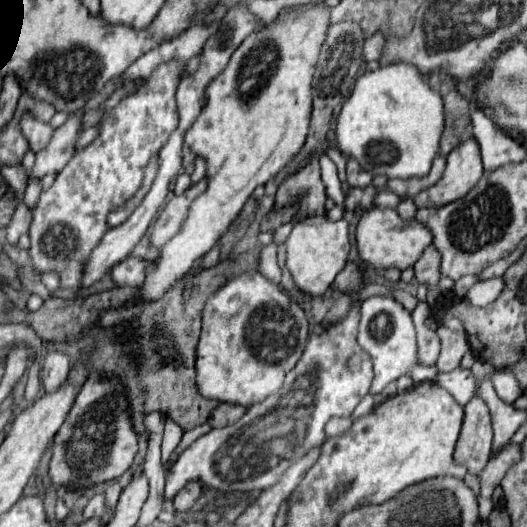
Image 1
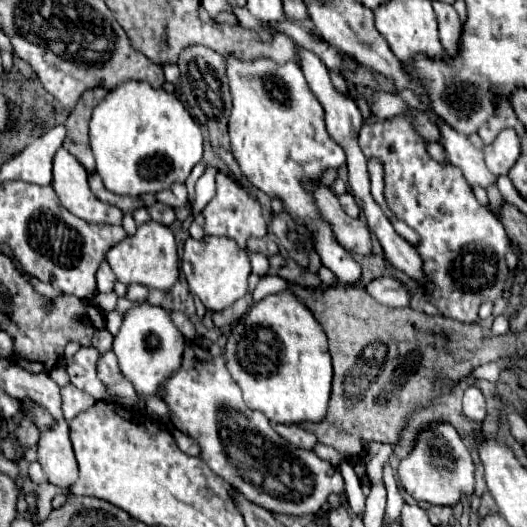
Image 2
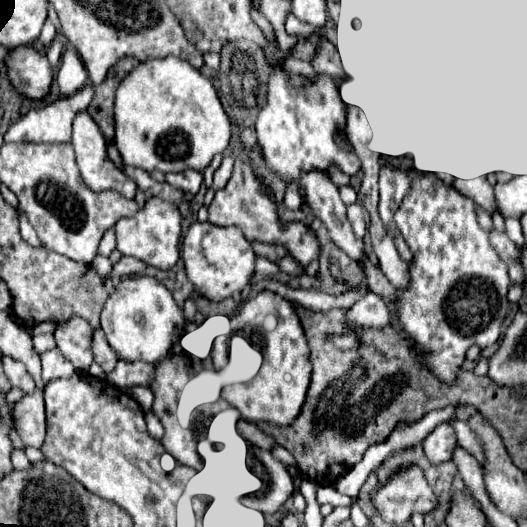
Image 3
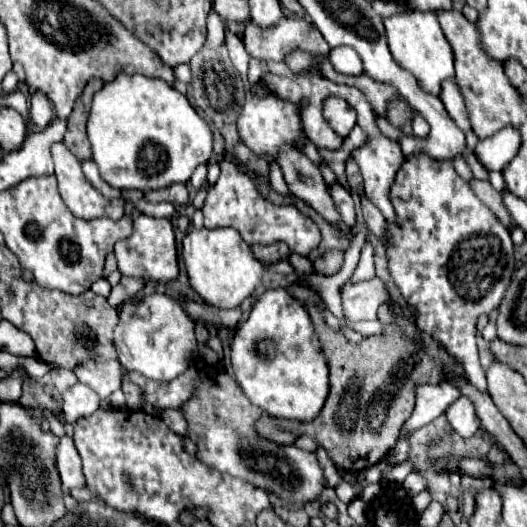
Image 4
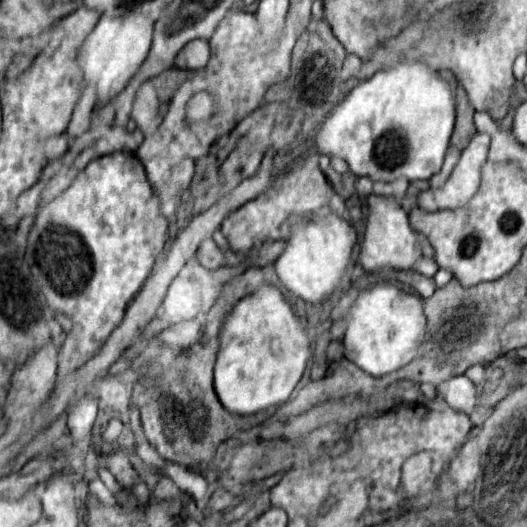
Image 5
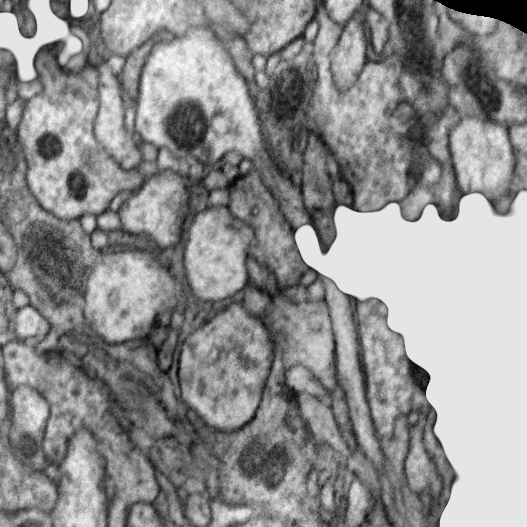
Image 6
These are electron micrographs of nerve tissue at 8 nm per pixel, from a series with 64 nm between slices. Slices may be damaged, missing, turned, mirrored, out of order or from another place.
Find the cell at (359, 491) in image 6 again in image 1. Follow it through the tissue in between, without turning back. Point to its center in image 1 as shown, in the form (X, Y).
(55, 369)

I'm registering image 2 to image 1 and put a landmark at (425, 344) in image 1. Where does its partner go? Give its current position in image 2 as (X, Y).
(106, 362)

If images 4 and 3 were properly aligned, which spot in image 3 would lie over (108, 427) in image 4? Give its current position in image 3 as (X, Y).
(82, 397)

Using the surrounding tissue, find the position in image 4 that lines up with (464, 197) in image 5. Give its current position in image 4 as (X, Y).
(76, 204)

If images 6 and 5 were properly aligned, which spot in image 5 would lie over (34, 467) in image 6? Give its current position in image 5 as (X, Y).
(393, 521)

